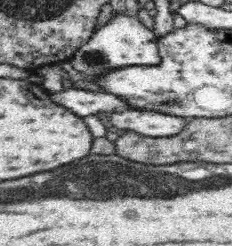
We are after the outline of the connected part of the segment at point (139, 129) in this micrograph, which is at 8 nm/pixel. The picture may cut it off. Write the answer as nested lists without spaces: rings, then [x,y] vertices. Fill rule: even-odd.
[[[125,108],[109,118],[113,130],[133,131],[151,138],[169,138],[179,134],[189,120],[181,117]]]

